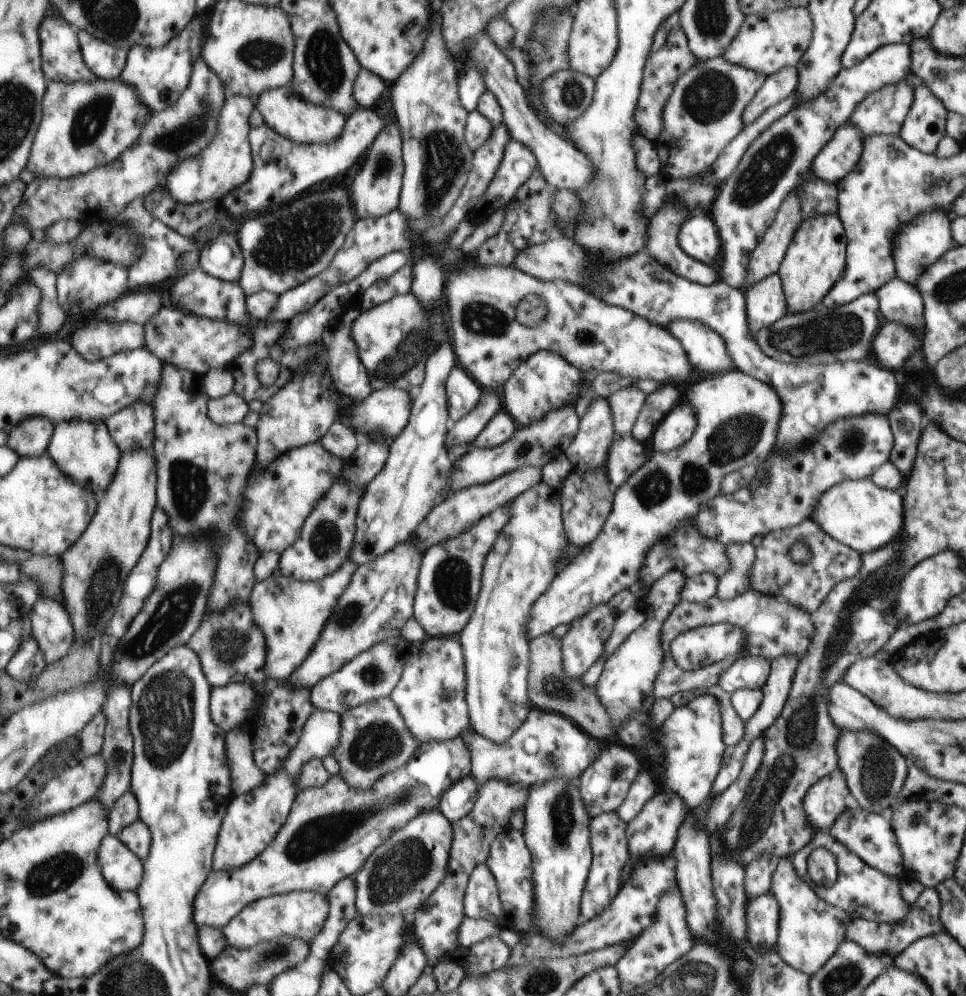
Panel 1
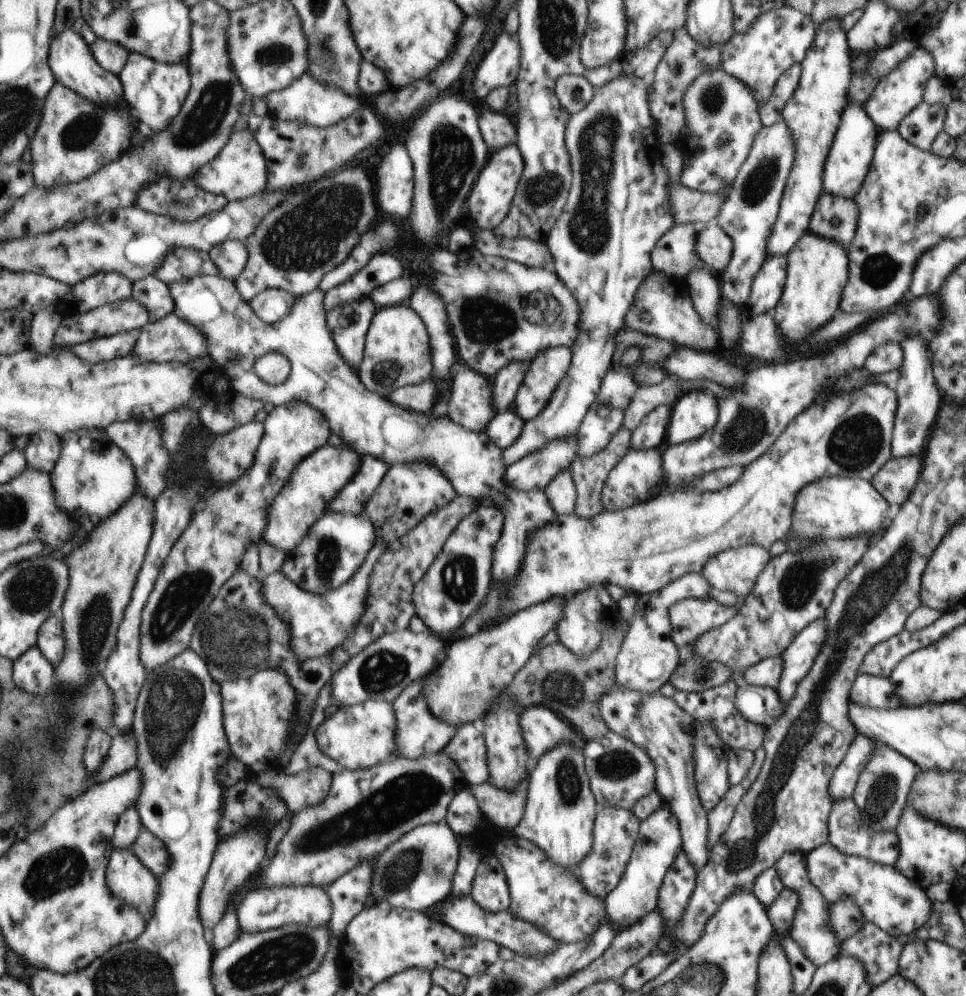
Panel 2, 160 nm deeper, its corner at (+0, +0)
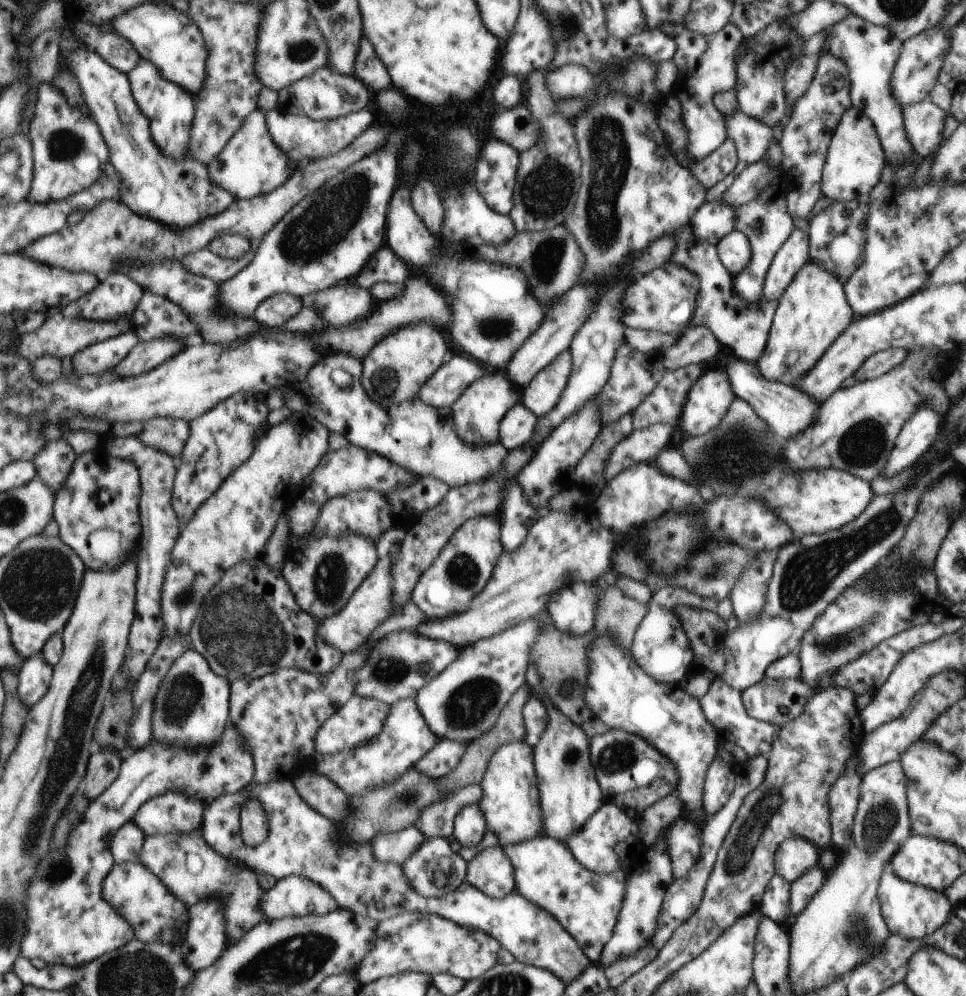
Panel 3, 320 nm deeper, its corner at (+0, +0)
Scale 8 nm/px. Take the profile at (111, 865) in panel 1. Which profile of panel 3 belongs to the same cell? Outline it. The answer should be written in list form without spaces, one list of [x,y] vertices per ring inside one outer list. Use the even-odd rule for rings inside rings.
[[[115,863],[103,889],[104,898],[132,924],[137,939],[146,943],[177,943],[180,931],[188,930],[189,906],[176,896],[152,871],[141,863]]]

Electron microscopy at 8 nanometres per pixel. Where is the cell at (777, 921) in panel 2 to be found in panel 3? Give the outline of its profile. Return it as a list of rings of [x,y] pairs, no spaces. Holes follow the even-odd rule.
[[[819,864],[803,873],[797,881],[790,883],[790,915],[795,916],[822,887],[826,880],[825,870]]]

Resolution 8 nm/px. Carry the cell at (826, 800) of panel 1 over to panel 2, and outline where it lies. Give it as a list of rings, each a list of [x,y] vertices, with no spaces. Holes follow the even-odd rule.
[[[858,733],[851,744],[845,759],[834,770],[830,778],[828,793],[832,802],[851,796],[857,777],[865,765],[871,761],[877,742],[867,735]]]

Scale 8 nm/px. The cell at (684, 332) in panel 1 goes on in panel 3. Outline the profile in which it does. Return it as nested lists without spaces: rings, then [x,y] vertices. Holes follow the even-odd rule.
[[[667,262],[667,266],[661,266],[659,270],[653,270],[651,274],[641,276],[639,280],[630,282],[623,298],[623,310],[625,310],[625,328],[641,329],[644,331],[657,330],[672,335],[681,332],[681,328],[687,328],[689,318],[693,314],[695,302],[693,296],[697,294],[697,276],[689,270],[679,268],[673,262]]]

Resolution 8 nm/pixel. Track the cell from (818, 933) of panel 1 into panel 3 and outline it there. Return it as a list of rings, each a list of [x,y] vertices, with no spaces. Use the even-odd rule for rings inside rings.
[[[801,837],[788,838],[779,844],[773,856],[773,873],[792,883],[819,864],[819,856],[819,848],[811,841]]]

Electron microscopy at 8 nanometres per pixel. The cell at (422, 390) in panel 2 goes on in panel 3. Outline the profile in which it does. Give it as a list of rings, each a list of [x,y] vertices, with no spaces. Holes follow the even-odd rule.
[[[449,356],[447,362],[423,384],[417,398],[438,409],[450,407],[474,380],[488,372],[471,357]]]

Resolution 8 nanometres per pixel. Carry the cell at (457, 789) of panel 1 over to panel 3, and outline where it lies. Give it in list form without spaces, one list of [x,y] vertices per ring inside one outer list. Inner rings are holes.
[[[477,804],[464,806],[454,816],[452,835],[465,852],[479,843],[485,829],[486,822]]]

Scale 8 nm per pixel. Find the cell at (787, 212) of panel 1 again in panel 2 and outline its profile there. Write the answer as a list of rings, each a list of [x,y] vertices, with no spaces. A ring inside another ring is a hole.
[[[837,19],[819,25],[818,33],[815,34],[815,40],[810,46],[809,52],[806,53],[806,56],[800,62],[801,77],[799,77],[798,86],[782,110],[782,121],[788,126],[794,139],[794,164],[789,178],[787,178],[785,190],[782,193],[777,220],[770,230],[770,238],[766,244],[767,256],[786,255],[793,248],[795,242],[809,230],[809,222],[811,216],[813,216],[814,206],[822,194],[823,165],[827,156],[829,156],[834,134],[837,132],[838,125],[841,124],[841,114],[847,106],[850,78],[853,76],[849,43],[845,32],[839,30],[839,28]]]

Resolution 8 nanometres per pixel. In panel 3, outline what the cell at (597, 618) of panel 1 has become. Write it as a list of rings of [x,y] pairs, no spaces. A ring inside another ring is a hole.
[[[581,581],[571,582],[567,590],[558,590],[549,598],[546,610],[557,630],[572,635],[584,635],[594,628],[599,586]]]

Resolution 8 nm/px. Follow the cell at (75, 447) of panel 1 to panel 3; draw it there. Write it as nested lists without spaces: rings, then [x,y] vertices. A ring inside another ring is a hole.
[[[101,446],[81,454],[74,464],[74,471],[54,500],[54,518],[60,526],[60,537],[81,556],[92,571],[117,570],[139,549],[143,530],[139,510],[141,495],[140,470],[133,461],[108,455],[105,450],[101,450]]]

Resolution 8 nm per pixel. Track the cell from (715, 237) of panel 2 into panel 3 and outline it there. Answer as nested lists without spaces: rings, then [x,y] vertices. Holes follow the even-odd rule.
[[[731,231],[717,244],[717,254],[730,275],[739,274],[751,260],[749,239],[742,232]]]

